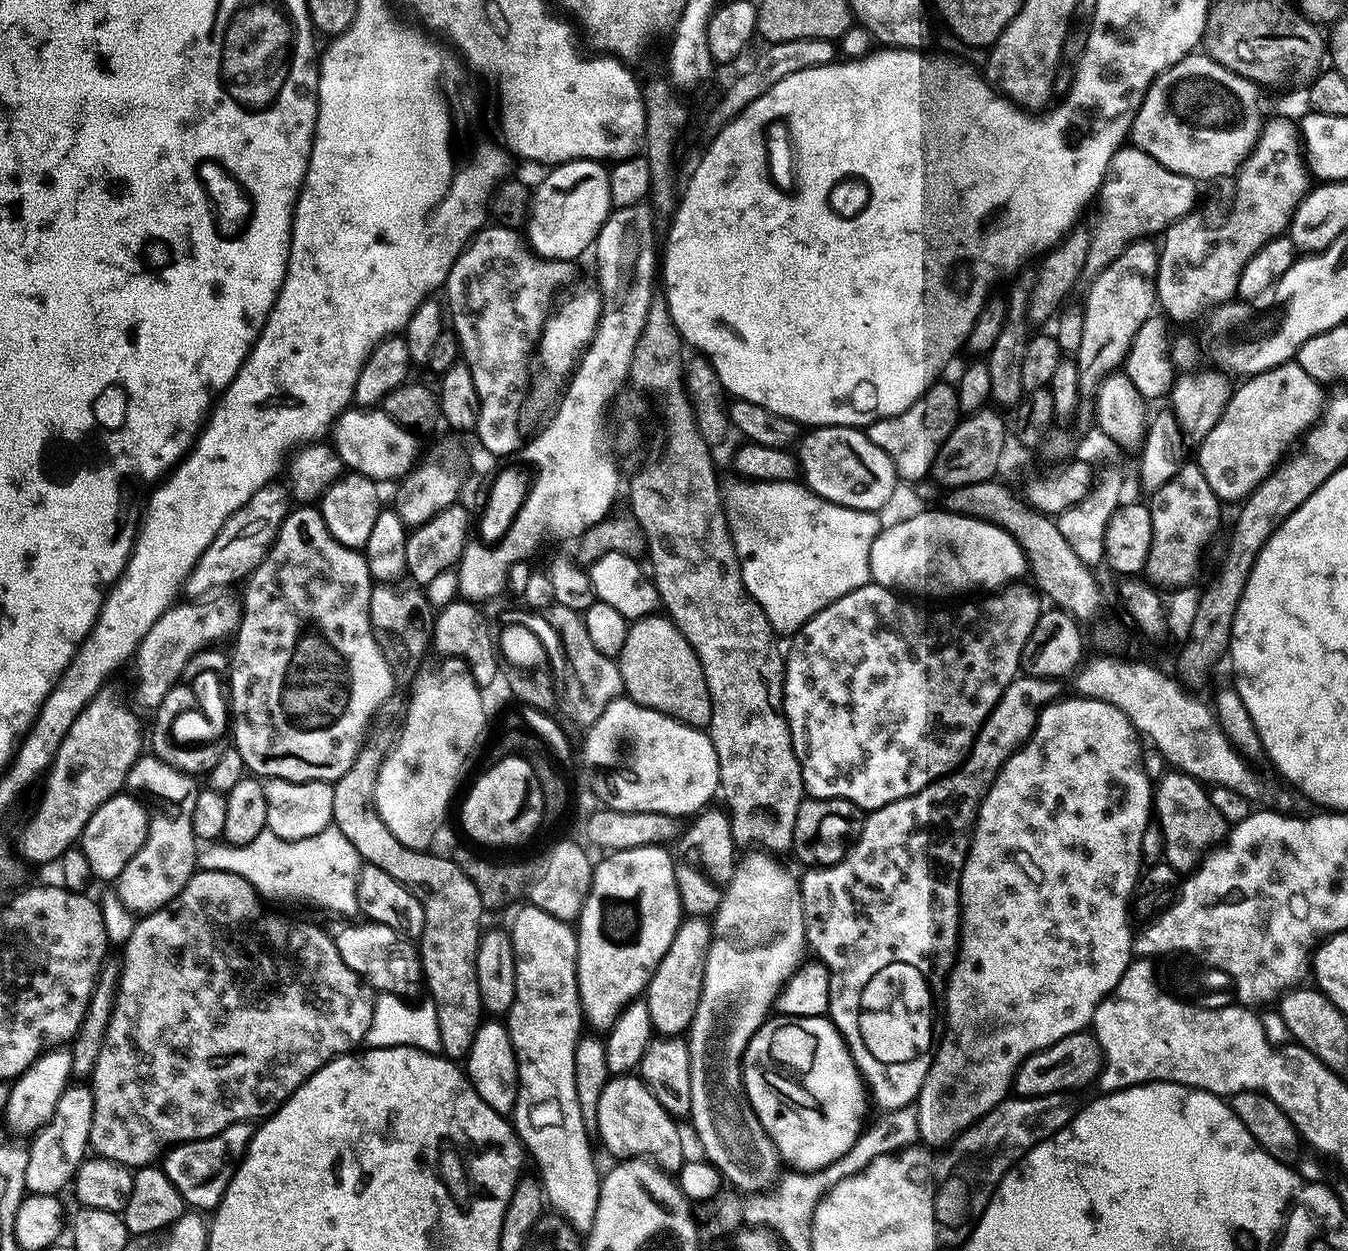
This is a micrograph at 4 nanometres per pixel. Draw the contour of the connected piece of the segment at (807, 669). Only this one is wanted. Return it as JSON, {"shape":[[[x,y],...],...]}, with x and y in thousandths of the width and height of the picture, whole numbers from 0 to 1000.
{"shape":[[[645,465],[636,472],[631,472],[631,475],[616,481],[616,484],[604,491],[604,494],[601,494],[595,500],[587,509],[588,516],[583,518],[582,572],[586,580],[589,603],[595,612],[597,634],[602,638],[629,639],[639,647],[646,647],[681,635],[694,624],[697,624],[708,616],[720,600],[726,584],[737,568],[740,558],[743,558],[746,548],[749,548],[749,545],[757,540],[758,520],[770,497],[773,484],[772,484],[772,477],[765,469],[764,471],[754,469],[757,468],[749,468],[738,475],[731,476],[729,477],[731,480],[727,480],[725,483],[715,483],[707,489],[685,489],[684,487],[673,483],[677,481],[668,478],[662,471]]]}

